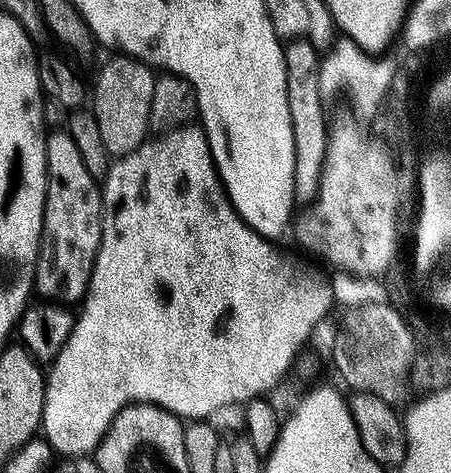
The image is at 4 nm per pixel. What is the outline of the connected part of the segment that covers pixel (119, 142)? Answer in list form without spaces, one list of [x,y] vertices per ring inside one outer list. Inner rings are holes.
[[[116,54],[113,57],[101,66],[96,76],[96,89],[90,92],[90,111],[98,118],[102,142],[106,142],[113,157],[119,158],[140,147],[149,135],[150,102],[154,98],[157,73],[134,56]]]

